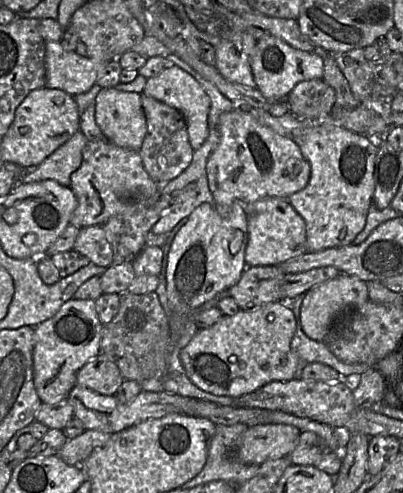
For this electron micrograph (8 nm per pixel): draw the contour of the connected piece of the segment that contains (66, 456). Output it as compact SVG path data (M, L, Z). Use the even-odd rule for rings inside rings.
M85 430L81 435L68 439L59 452L61 460L69 466L80 466L96 449L104 446L112 434Z

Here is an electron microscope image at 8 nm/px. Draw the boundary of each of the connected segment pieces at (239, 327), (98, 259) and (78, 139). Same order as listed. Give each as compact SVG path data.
M273 302L263 305L256 309L251 310L241 310L234 315L227 316L223 315L215 324L208 328L199 329L189 343L181 349L180 351L180 360L184 367L187 377L190 381L202 391L211 393L216 396L227 396L232 398L239 398L245 394L251 393L264 385L273 382L273 381L287 381L290 379L296 379L296 367L298 366L298 372L302 370L305 366L305 363L300 360L298 355L292 351L290 343L296 329L296 320L294 317L293 311L285 306L282 302Z
M102 225L81 228L73 250L87 257L98 266L109 267L113 263L113 251Z
M78 130L37 167L25 168L27 173L19 178L20 183L27 184L51 179L62 186L70 187L71 175L81 166L83 150L88 141L84 133Z

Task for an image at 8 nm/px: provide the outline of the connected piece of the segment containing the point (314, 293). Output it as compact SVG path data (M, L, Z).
M340 274L334 279L312 287L304 294L300 308L301 328L310 339L327 342L337 317L345 311L363 305L368 300L368 288L365 281L355 276Z

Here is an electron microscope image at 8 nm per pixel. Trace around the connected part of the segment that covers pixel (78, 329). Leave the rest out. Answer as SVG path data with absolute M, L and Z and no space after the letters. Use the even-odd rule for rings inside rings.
M72 298L57 313L34 328L33 380L38 397L44 404L66 398L76 385L76 374L100 353L102 327L93 300Z

